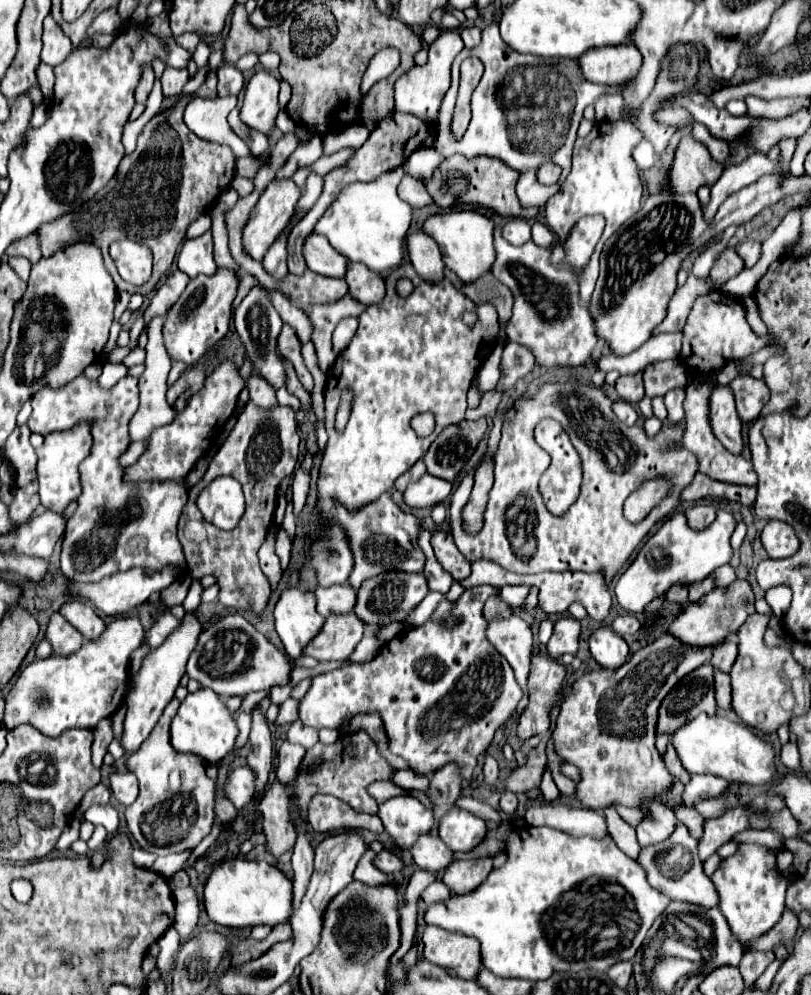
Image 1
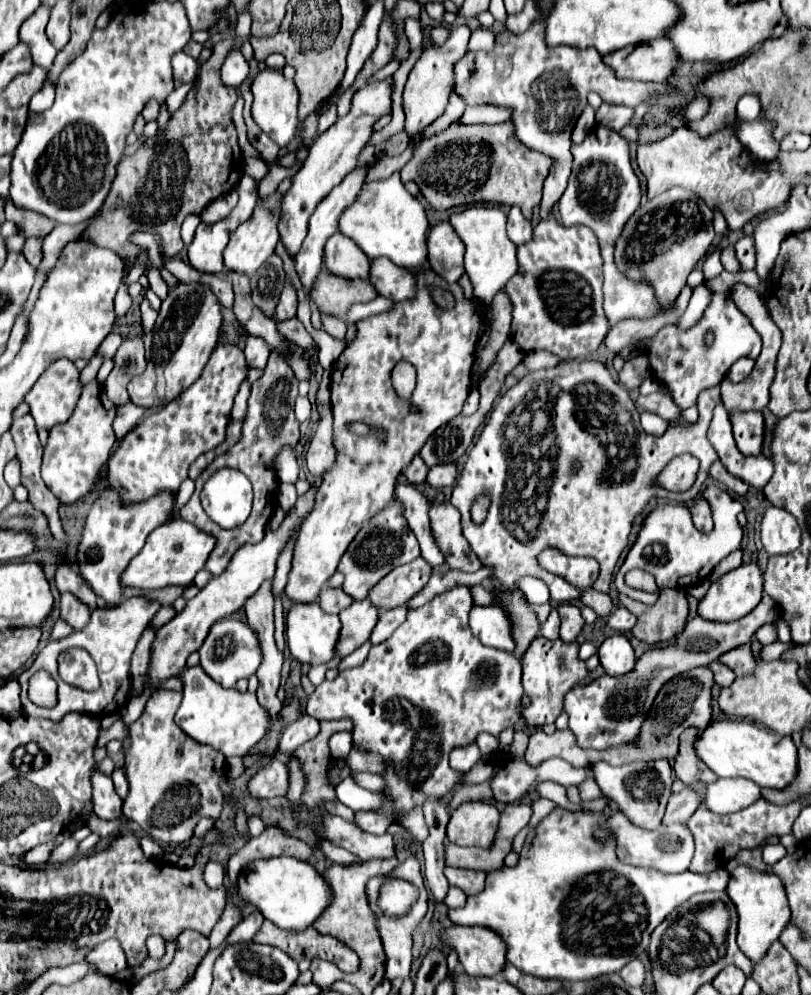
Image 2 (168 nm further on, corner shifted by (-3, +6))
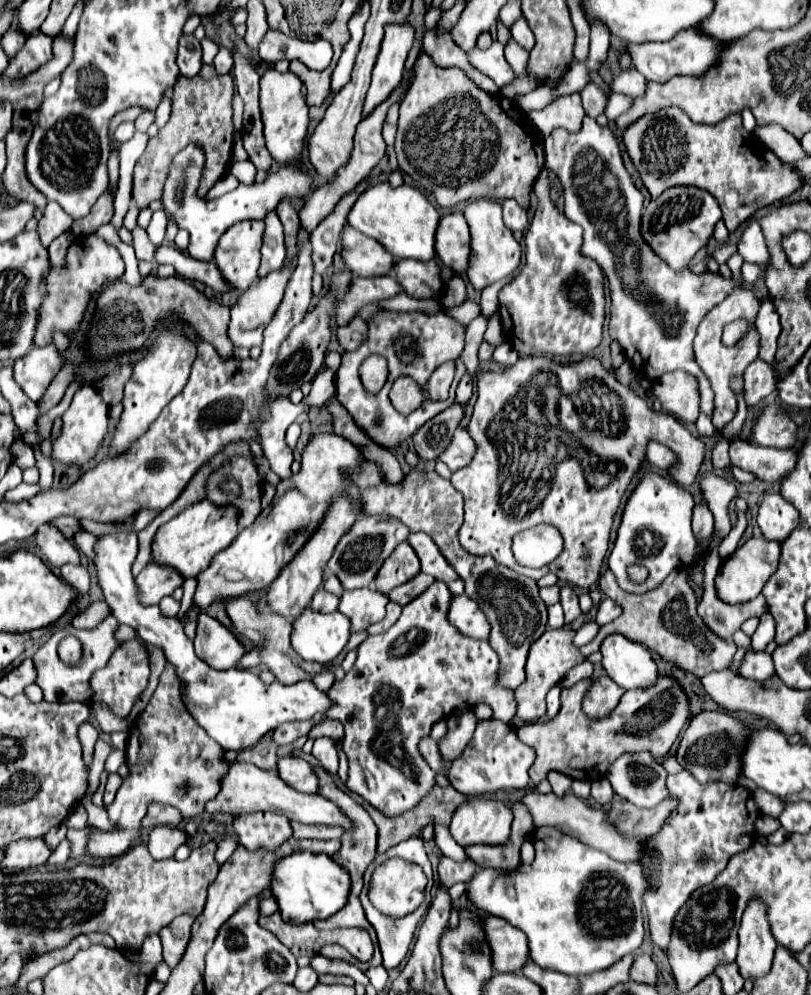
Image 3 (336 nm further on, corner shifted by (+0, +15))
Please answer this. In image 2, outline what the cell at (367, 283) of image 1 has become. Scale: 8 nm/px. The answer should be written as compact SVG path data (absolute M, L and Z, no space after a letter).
M388 258L372 260L370 282L376 288L378 296L384 296L392 302L404 302L408 298L414 298L414 274L406 268L392 264Z

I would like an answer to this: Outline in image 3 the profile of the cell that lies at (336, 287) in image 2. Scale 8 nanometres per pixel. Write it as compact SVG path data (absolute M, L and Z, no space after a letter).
M355 277L345 301L341 301L341 309L337 309L339 327L345 327L363 305L379 303L399 293L403 293L403 287L391 277Z

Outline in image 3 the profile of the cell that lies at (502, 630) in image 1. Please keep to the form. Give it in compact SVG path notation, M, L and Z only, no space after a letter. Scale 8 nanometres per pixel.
M465 595L451 599L447 619L461 635L467 635L473 639L489 637L489 623L485 621L485 615L481 613L479 605Z

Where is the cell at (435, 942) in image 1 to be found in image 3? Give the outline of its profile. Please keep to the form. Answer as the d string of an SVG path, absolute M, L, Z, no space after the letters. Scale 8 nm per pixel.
M489 915L483 919L487 941L493 949L493 967L501 973L517 973L529 959L527 935L509 921Z

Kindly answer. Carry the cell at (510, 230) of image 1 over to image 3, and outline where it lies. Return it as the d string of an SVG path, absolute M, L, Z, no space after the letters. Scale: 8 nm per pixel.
M505 199L501 203L503 207L503 221L511 231L525 231L529 221L527 221L527 211L513 199Z

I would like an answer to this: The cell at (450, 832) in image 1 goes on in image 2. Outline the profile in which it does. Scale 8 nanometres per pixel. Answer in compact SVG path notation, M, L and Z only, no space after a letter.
M466 802L460 804L448 822L446 836L458 846L492 846L496 834L500 812L494 804L488 802Z

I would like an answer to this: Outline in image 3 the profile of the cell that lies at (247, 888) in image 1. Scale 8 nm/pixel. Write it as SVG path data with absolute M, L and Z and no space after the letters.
M293 853L281 861L277 861L277 869L273 871L271 891L277 897L279 911L289 923L305 923L315 919L327 919L333 913L341 911L347 905L351 879L345 867L333 861L333 857L319 853Z

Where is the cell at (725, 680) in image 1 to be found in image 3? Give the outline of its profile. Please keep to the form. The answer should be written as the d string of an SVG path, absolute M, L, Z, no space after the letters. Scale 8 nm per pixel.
M607 569L599 577L599 589L607 597L611 597L615 603L619 603L623 607L623 613L621 613L621 617L617 617L617 621L611 621L605 627L601 627L597 637L589 645L581 647L581 653L585 657L599 651L601 641L607 635L619 633L619 635L627 637L629 641L635 641L635 643L647 647L649 651L659 653L661 659L677 665L685 673L693 673L697 677L705 677L711 671L727 669L729 663L733 661L733 653L737 651L737 645L733 641L725 641L725 639L717 637L697 615L697 597L689 585L689 575L685 569L675 569L659 587L655 587L643 595L625 593L617 585L615 575Z

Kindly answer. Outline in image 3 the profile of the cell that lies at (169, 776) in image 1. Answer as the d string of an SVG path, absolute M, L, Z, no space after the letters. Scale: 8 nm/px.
M167 663L159 687L135 727L141 733L139 753L129 755L129 777L123 781L113 805L107 807L109 821L115 825L115 829L101 831L91 827L87 837L85 855L93 859L113 859L139 841L141 821L151 801L173 805L183 813L183 817L189 819L201 815L205 803L215 797L219 781L229 767L225 763L225 749L217 745L217 741L213 741L187 711L181 695L181 679L171 663Z

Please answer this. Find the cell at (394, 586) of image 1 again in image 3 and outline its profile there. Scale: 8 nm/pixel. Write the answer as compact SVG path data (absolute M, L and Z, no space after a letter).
M399 543L391 553L391 557L385 559L385 563L381 565L375 577L375 585L381 593L389 593L393 587L403 585L417 573L419 573L417 555L413 553L409 543Z

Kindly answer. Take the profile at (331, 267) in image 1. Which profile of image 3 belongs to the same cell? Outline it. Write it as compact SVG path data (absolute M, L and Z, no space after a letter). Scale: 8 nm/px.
M345 227L343 263L357 277L383 277L391 273L397 259L387 253L377 239L367 237L353 227Z

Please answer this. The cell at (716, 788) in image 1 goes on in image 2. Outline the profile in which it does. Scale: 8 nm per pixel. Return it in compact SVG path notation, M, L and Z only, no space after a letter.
M686 786L682 792L672 794L668 808L666 808L666 816L664 816L664 824L672 824L672 822L686 822L690 820L690 816L696 812L696 808L700 806L702 796L700 792L696 792L694 788Z

